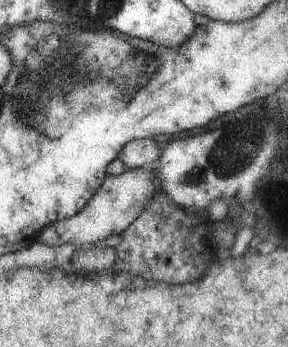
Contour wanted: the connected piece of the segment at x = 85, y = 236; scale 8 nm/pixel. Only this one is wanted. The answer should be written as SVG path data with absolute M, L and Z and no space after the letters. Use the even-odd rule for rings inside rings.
M150 167L126 169L118 175L106 174L97 192L89 197L78 213L44 226L37 234L35 244L41 243L47 246L63 243L92 244L95 247L109 243L141 214L149 199L159 191L161 190L158 190L156 174L151 171Z

